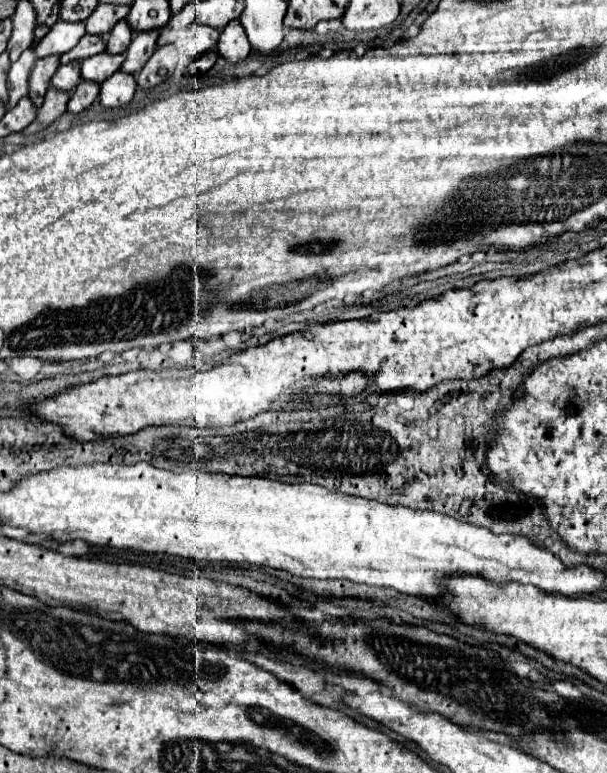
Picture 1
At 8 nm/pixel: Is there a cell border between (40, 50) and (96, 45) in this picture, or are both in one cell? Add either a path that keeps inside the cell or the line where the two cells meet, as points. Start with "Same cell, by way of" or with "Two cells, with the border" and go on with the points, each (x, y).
Two cells, with the border (60, 56), (63, 53), (67, 53), (67, 51), (71, 51), (79, 43), (81, 37), (87, 34)

